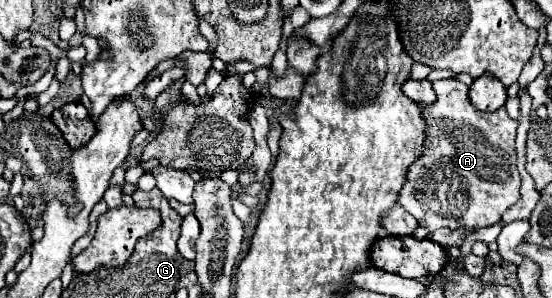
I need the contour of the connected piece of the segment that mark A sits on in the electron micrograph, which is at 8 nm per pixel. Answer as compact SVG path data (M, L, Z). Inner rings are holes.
M437 80L437 82L433 82L433 90L435 90L435 94L437 94L437 100L433 102L433 104L429 104L429 106L425 106L423 108L423 120L425 120L425 124L427 124L427 130L425 130L425 142L423 142L423 156L415 162L415 164L411 164L409 166L409 174L407 174L407 184L403 186L403 190L401 190L401 194L399 194L399 204L411 214L411 216L415 216L415 220L419 222L419 226L421 228L425 228L425 230L437 230L437 228L451 228L451 230L455 230L455 228L459 228L459 226L465 226L465 228L485 228L485 226L491 226L491 224L495 224L495 222L499 222L501 220L501 214L509 208L509 206L513 206L521 198L519 196L519 186L521 186L521 176L519 176L519 172L517 172L517 156L515 156L515 134L517 134L517 124L515 124L515 120L511 120L509 116L507 116L507 112L505 112L505 108L499 108L497 112L493 112L493 114L485 114L485 112L479 112L477 108L473 108L473 104L469 102L469 96L467 96L467 86L463 84L463 82L459 82L459 80ZM433 174L437 174L437 178L441 176L441 174L445 174L445 188L437 188L437 186L443 186L443 184L435 184L435 182L439 182L439 180L433 180Z

